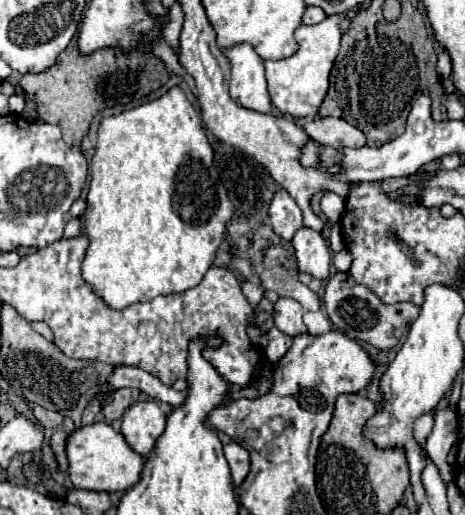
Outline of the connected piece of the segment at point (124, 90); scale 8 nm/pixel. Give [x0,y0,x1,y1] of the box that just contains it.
[19,38,169,146]

